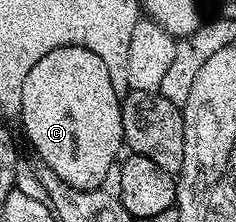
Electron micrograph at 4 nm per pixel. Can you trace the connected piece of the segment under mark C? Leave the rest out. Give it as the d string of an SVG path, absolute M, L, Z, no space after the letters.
M59 47L46 53L46 57L42 57L42 61L38 61L38 65L30 69L30 73L26 73L26 82L22 84L22 105L18 123L24 126L24 135L28 138L29 145L36 150L37 157L44 162L43 166L47 170L74 189L95 191L107 184L104 182L107 181L108 174L111 171L113 174L121 158L120 147L122 151L125 146L121 102L122 98L114 93L110 69L106 69L98 53L90 53L90 49L85 47Z

